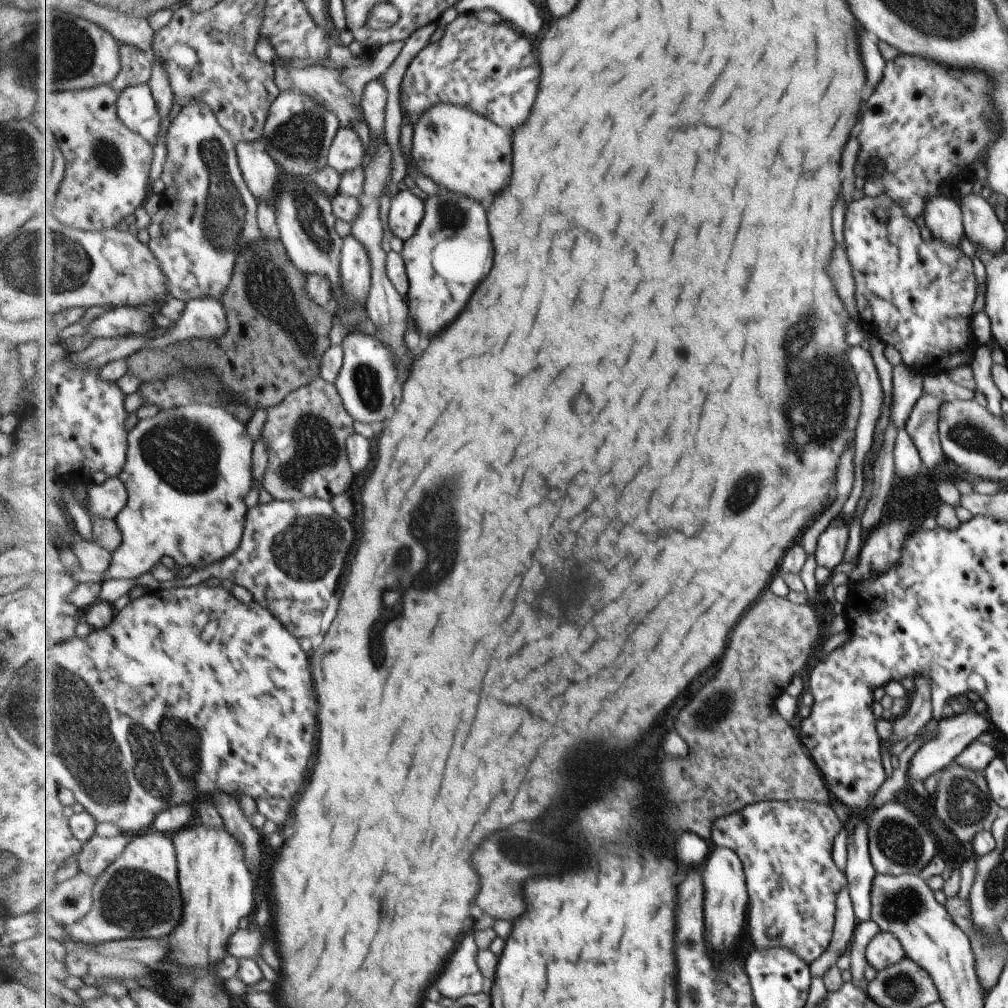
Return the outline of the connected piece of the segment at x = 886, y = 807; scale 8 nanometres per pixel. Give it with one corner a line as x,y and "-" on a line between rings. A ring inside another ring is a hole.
897,799
886,802
872,812
867,818
868,848
876,873
896,877
906,874
919,875
932,861
937,854
935,838
921,820
922,818

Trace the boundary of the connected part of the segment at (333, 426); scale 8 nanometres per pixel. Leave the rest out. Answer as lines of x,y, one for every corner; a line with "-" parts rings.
323,376
308,386
291,392
283,404
268,409
269,415
263,432
266,446
270,450
270,468
266,472
263,486
275,500
303,501
312,497
320,497
333,501
352,486
356,474
352,470
349,457
348,441
356,434
356,419
348,412
343,396
337,384
329,383

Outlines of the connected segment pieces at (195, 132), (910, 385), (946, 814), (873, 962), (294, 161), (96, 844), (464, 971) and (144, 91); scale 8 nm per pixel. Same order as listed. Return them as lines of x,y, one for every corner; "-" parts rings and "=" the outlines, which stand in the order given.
192,100
182,107
169,128
167,161
162,179
167,186
164,194
167,206
153,216
150,246
152,252
162,262
162,268
168,276
168,290
172,297
182,301
202,296
214,296
222,299
228,292
236,271
238,258
248,244
254,244
264,238
260,220
258,220
258,197
252,192
240,166
237,142
232,134
220,124
216,110
202,100
=
904,364
895,366
892,376
892,422
897,430
902,430
913,406
923,395
923,376
910,372
=
952,763
937,776
938,787
935,791
934,811
936,816
952,830
954,836
962,844
966,844
966,842
972,842
976,834
983,831
991,831
1000,807
992,799
984,771
974,772
974,770
968,768
956,767
=
882,930
869,942
865,954
868,964
877,971
901,962
905,956
898,938
892,932
=
282,92
271,110
267,131
260,145
276,158
286,176
310,178
316,171
331,166
329,161
331,148
341,128
339,116
326,109
316,99
297,92
=
123,831
114,838
96,834
92,840
86,842
83,852
80,853
81,872
86,872
98,880
126,852
134,837
=
468,934
452,956
452,962
448,962
448,976
444,970
436,982
444,996
456,1000
466,994
480,994
484,990
486,978
478,966
478,952
480,946
476,944
476,936
=
148,83
132,86
120,93
119,114
133,132
144,136
152,144
158,144
164,116

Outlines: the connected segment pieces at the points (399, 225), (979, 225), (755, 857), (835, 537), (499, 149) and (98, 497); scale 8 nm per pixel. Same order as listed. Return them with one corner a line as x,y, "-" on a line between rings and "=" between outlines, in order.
408,188
395,195
390,210
390,228
395,236
405,242
416,236
423,226
427,204
=
967,194
959,198
965,236
976,250
1003,252
1007,232
996,217
994,207
981,195
=
802,799
762,801
715,822
712,840
740,852
748,864
754,949
788,948
811,965
830,946
836,896
848,887
832,860
832,842
842,828
833,807
=
828,526
816,544
816,564
827,568
832,572
836,566
842,562
844,550
846,550
846,542
848,542
848,527
=
440,103
421,116
414,128
413,160
409,174
418,170
441,187
492,204
512,184
514,140
496,121
465,106
=
110,477
103,484
91,481
88,488
88,512
100,518
117,520
128,507
129,487
119,477

